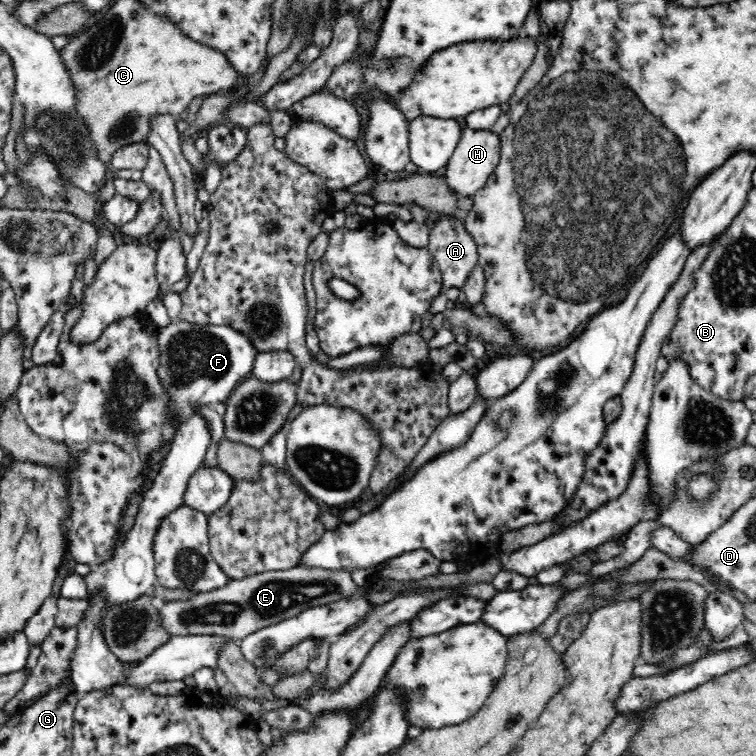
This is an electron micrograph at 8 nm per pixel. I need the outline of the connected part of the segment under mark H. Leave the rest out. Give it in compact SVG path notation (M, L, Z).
M468 127L464 129L442 173L450 190L456 194L461 192L463 195L468 196L480 190L486 184L496 166L498 166L501 148L502 143L500 143L499 133L490 131L490 129L472 130Z

